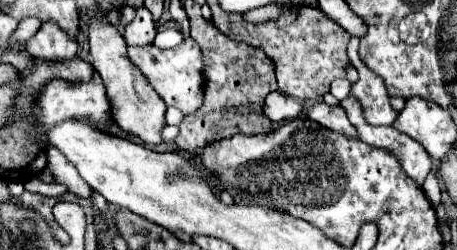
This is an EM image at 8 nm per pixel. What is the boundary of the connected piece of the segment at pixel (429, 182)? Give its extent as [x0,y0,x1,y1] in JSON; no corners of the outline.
[422,172,441,207]

